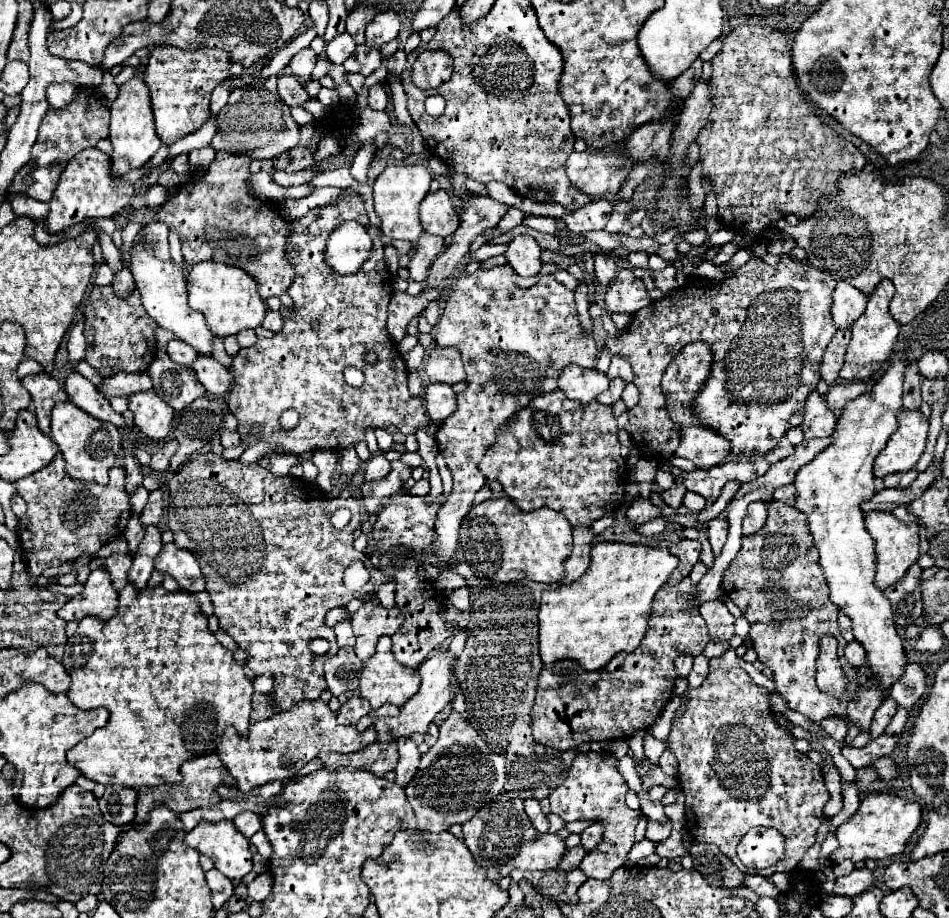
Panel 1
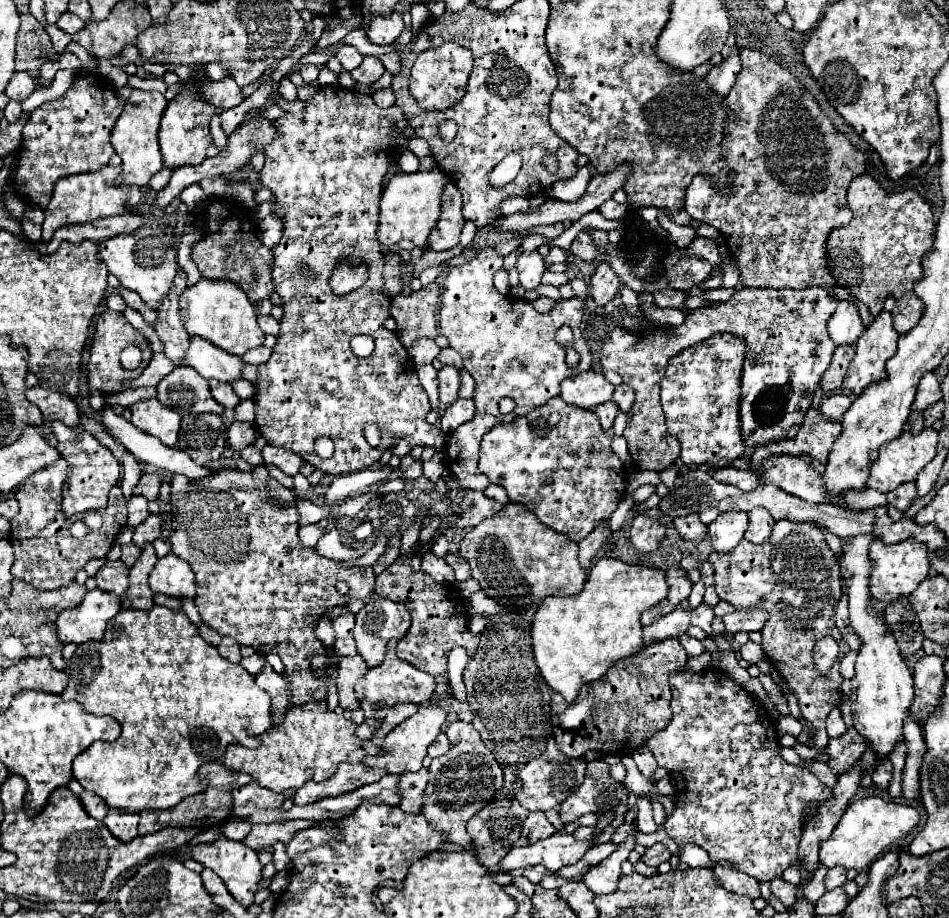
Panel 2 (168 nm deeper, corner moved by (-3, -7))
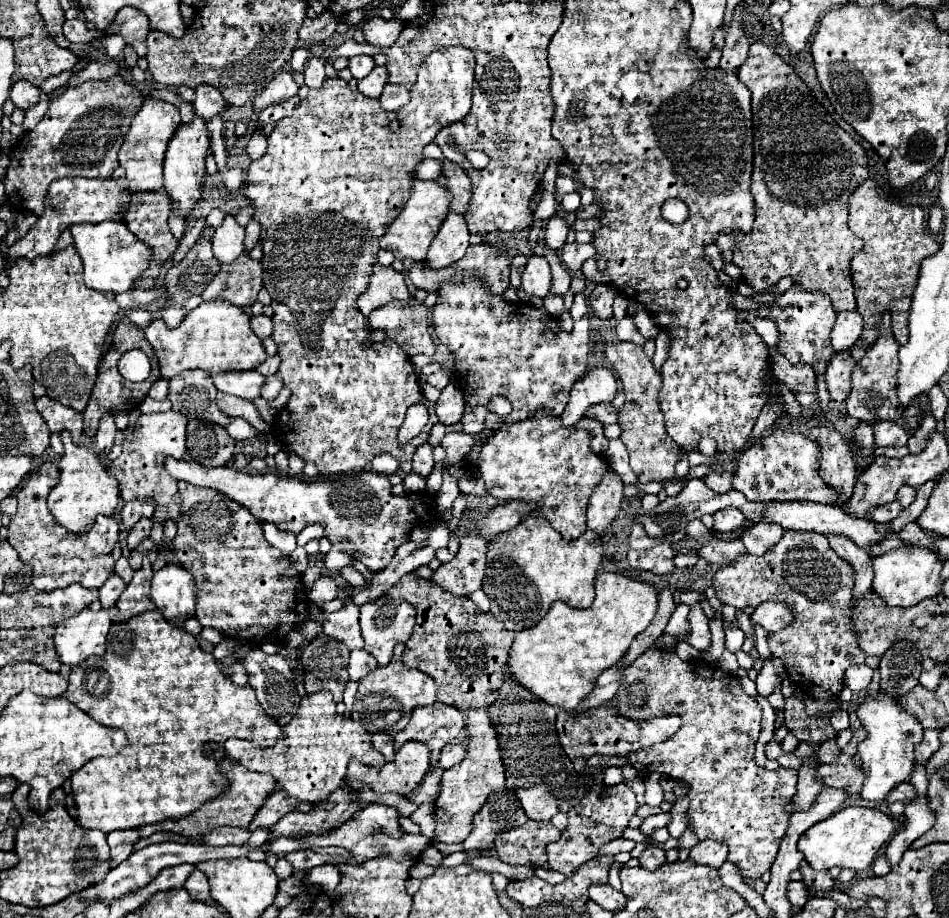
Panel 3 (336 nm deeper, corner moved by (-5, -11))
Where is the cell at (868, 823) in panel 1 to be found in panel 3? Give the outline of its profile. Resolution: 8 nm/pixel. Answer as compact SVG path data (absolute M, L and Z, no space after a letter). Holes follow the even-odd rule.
M845 807L833 813L829 819L815 823L807 833L799 839L799 849L813 869L855 869L865 871L875 861L883 843L893 839L893 835L901 829L901 821L881 813L873 807Z

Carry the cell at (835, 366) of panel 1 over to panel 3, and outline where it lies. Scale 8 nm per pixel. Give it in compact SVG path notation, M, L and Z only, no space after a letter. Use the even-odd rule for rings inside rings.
M849 351L835 353L829 361L829 367L825 371L827 391L833 401L845 401L851 389L851 371L855 367L855 359Z

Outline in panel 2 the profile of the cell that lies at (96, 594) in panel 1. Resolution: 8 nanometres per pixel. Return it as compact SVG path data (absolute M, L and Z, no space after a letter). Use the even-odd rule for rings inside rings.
M93 589L85 595L81 605L75 609L65 609L57 617L57 635L63 645L67 643L87 643L99 641L105 633L105 625L121 609L117 595L109 595L101 589Z

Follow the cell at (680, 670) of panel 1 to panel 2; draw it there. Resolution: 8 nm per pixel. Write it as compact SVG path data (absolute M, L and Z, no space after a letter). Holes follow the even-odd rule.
M681 633L681 635L679 635L679 641L681 641L681 645L685 647L687 655L691 655L691 657L701 655L701 653L705 651L703 645L701 645L701 641L695 639L695 637L691 637L691 635L687 635L687 633Z

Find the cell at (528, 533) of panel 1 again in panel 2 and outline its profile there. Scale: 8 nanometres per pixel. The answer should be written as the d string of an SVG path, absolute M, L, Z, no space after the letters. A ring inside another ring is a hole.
M517 503L505 505L497 515L473 527L459 545L459 555L471 565L471 577L479 581L483 593L491 599L509 599L509 611L525 611L529 605L543 601L549 595L577 595L587 573L577 559L577 543L569 537L555 533L551 527L537 521L537 517Z

